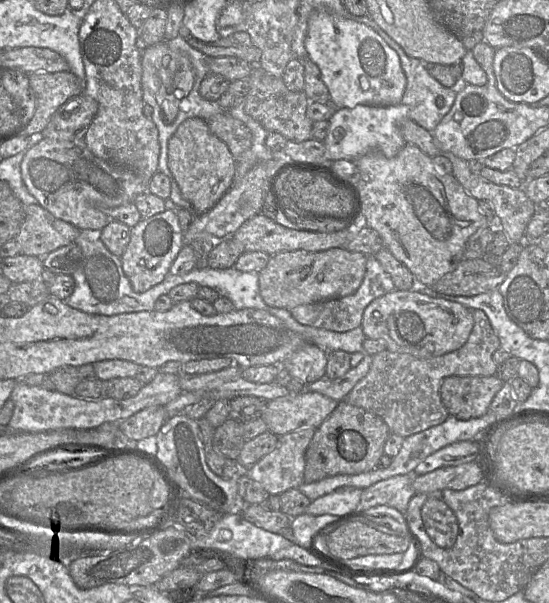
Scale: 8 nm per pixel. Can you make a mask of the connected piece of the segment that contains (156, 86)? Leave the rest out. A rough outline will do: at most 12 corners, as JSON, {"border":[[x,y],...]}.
{"border":[[166,40],[141,52],[143,90],[165,123],[193,88],[188,56]]}

